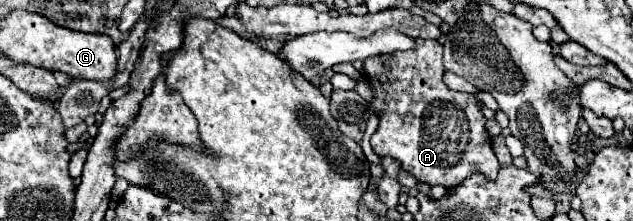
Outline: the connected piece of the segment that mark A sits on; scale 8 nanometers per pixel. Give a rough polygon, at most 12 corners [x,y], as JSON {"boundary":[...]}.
{"boundary":[[443,45],[365,59],[377,155],[429,185],[497,177]]}

